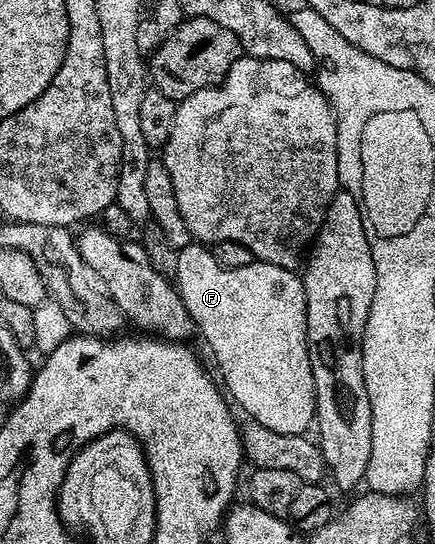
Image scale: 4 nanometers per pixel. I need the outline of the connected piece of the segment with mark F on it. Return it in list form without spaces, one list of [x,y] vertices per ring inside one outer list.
[[[194,241],[177,252],[175,286],[183,297],[183,305],[187,305],[187,313],[191,313],[196,334],[205,338],[221,370],[220,382],[228,398],[234,404],[237,402],[254,423],[267,425],[267,429],[275,429],[277,433],[306,434],[314,422],[317,406],[315,381],[305,354],[305,284],[302,276],[288,267],[260,261],[243,269],[220,267],[212,250]]]

